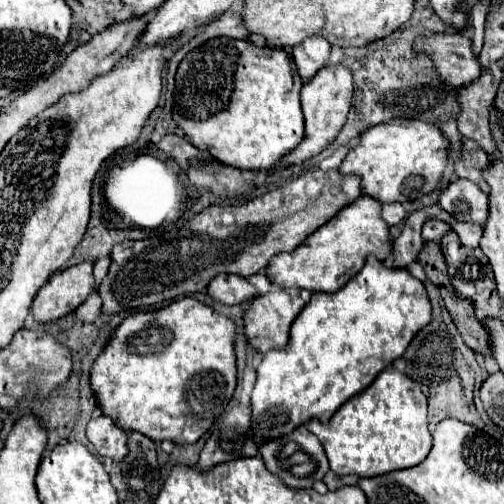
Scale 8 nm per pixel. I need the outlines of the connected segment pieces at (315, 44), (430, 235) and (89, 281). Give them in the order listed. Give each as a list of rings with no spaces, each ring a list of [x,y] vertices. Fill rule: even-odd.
[[[311,36],[293,48],[291,58],[297,74],[301,76],[303,82],[307,82],[317,74],[317,70],[329,64],[329,54],[331,54],[329,42],[325,42],[325,38],[321,36]]]
[[[431,218],[431,220],[427,220],[425,226],[423,226],[423,240],[437,240],[437,242],[439,242],[439,238],[443,238],[443,234],[447,234],[449,230],[451,230],[451,228],[449,228],[445,222]]]
[[[91,262],[69,266],[67,270],[53,274],[51,280],[37,292],[31,308],[33,318],[37,322],[59,320],[71,310],[75,312],[95,288]]]

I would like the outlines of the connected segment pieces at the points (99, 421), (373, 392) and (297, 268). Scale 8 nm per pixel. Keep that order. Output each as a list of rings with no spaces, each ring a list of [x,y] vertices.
[[[99,416],[87,424],[87,438],[99,452],[99,456],[113,458],[121,462],[127,454],[127,434],[113,424],[111,418]]]
[[[391,366],[385,368],[361,394],[355,394],[345,402],[327,424],[311,418],[305,426],[321,440],[329,466],[339,476],[357,474],[365,478],[411,468],[421,464],[431,450],[427,398],[417,382]]]
[[[359,196],[341,208],[333,220],[309,234],[297,250],[273,256],[265,274],[273,284],[285,290],[297,286],[311,292],[335,292],[361,270],[369,254],[385,260],[391,250],[393,244],[389,240],[389,226],[381,218],[381,204],[369,196]]]

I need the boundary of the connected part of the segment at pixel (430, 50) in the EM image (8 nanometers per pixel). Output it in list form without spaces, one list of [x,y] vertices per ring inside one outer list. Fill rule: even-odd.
[[[457,32],[419,36],[413,42],[413,52],[427,54],[433,60],[439,80],[449,86],[465,86],[481,74],[479,60],[471,52],[471,40]]]

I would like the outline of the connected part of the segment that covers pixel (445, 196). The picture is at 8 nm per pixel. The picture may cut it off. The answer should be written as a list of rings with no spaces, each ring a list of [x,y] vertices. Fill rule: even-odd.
[[[455,180],[439,194],[439,206],[461,222],[485,224],[489,216],[489,200],[473,182]]]

